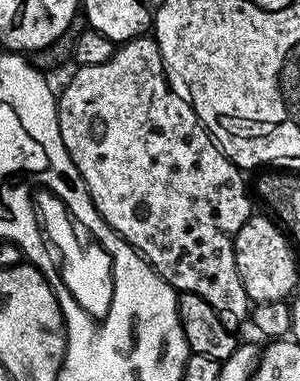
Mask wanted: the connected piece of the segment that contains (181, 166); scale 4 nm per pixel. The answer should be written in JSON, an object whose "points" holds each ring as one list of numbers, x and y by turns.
{"points":[[142,36,132,38,130,42,122,42,113,51,103,64,94,66,82,66,74,69,73,79,65,86,65,91,60,91,57,99,57,119,59,120,59,132,63,136,63,144,103,220,118,236,126,242,128,246,133,247,164,282,169,283,174,290,195,296,203,296,211,308,223,320,223,324,234,332,240,331,240,326,246,325,247,319,251,314,251,301,247,292,243,288,243,280,239,280,239,272,235,264,235,248,233,241,243,228,243,224,251,216,249,210,249,194,245,191,245,178,242,167,236,166,235,163,222,152,220,146,214,142,205,125,199,120,199,116,193,110,188,97,176,94,169,87,170,79,167,77,165,61,161,59,161,53,157,47,156,41,152,37]]}

